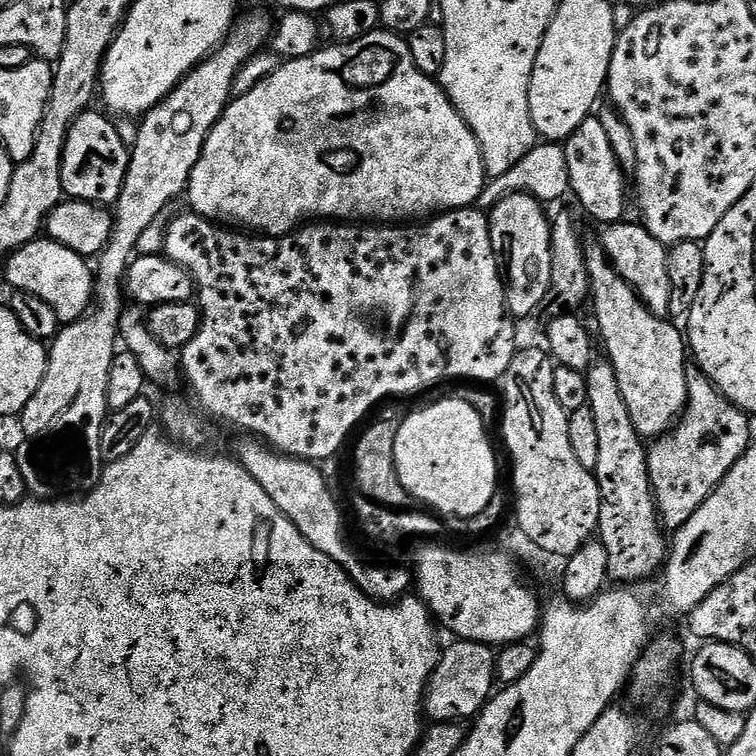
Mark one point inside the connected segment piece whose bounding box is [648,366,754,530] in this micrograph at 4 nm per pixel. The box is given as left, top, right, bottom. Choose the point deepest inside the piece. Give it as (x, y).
(684, 467)

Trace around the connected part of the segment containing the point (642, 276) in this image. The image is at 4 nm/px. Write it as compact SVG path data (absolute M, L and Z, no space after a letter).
M643 223L610 224L603 229L602 243L606 254L618 274L628 283L640 301L656 316L667 317L670 310L670 270L668 269L668 248L654 234L644 228Z

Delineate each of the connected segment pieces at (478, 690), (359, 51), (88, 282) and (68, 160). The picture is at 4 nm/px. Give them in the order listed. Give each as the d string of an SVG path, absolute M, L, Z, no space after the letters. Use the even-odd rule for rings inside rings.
M459 638L451 642L453 644L449 648L447 645L441 651L440 661L428 679L426 716L432 722L468 722L479 717L484 711L486 701L493 695L492 684L497 683L497 649L493 645Z
M377 30L377 31L374 31L374 32L371 32L371 33L370 33L370 34L366 34L366 35L365 35L365 36L363 36L363 37L362 37L362 38L358 38L358 39L357 39L357 40L355 40L355 41L354 41L354 42L350 42L350 43L349 43L349 44L341 44L341 43L339 43L339 42L336 42L336 43L333 43L333 44L332 44L332 45L331 45L331 46L332 46L332 47L333 47L333 48L327 48L327 46L324 46L324 47L321 47L321 48L320 48L320 49L319 49L319 50L317 50L317 51L315 51L315 52L311 52L311 54L310 54L310 55L309 55L309 56L307 56L307 57L306 57L306 58L298 58L298 59L297 59L297 60L284 60L284 61L283 61L283 63L281 63L281 66L280 66L280 68L279 68L279 69L278 69L278 70L274 70L274 74L270 74L270 78L266 78L266 79L265 79L265 80L263 80L263 81L262 81L262 82L258 82L258 86L254 86L254 90L250 90L250 94L242 94L242 95L241 95L241 96L237 96L237 97L235 97L235 99L233 99L233 100L232 100L232 101L231 101L231 103L229 103L229 105L228 105L228 107L227 107L227 108L225 108L225 110L224 110L224 113L223 113L223 114L221 114L221 116L220 116L220 120L219 120L219 122L218 122L218 123L217 123L217 124L216 124L216 125L214 125L214 126L213 126L213 128L212 128L212 129L211 129L211 130L210 130L210 134L209 134L209 135L208 135L208 136L207 136L207 137L206 137L206 139L204 139L204 149L203 149L203 150L202 150L202 154L201 154L201 155L200 155L200 157L199 157L199 158L198 158L198 162L197 162L197 163L196 163L196 165L195 165L195 166L194 166L194 170L193 170L193 171L192 171L192 177L190 177L190 179L188 179L188 186L187 186L187 189L186 189L186 200L189 200L189 202L190 202L190 203L192 203L192 204L189 204L189 205L190 205L190 208L191 208L191 211L193 211L193 212L195 212L195 213L196 213L196 215L198 215L198 216L204 216L204 217L205 217L205 218L206 218L206 219L207 219L207 220L211 220L211 221L213 221L213 222L215 222L215 223L216 223L216 224L217 224L217 225L220 225L220 226L231 226L231 227L232 227L232 228L233 228L233 229L236 229L236 230L247 230L247 231L248 231L248 232L249 232L249 233L252 233L252 234L263 234L263 235L265 235L265 236L274 236L274 237L277 237L277 238L279 238L279 237L282 237L282 236L287 236L287 235L289 235L289 234L291 234L291 233L293 233L293 232L295 232L295 231L297 231L297 229L299 229L299 228L300 228L300 227L301 227L301 226L304 226L304 225L307 225L307 224L308 224L308 223L309 223L309 222L316 222L316 221L319 221L319 220L320 220L320 219L321 219L321 218L323 218L323 219L324 219L324 220L325 220L325 221L328 221L328 222L371 222L371 223L372 223L372 224L373 224L373 225L376 225L376 226L400 226L400 225L403 225L403 224L404 224L404 223L405 223L405 222L420 222L420 221L423 221L423 220L424 220L424 219L425 219L425 218L431 218L431 217L433 217L433 216L435 216L435 215L437 215L437 214L443 214L443 213L445 213L445 212L451 212L451 211L453 211L453 210L455 210L455 209L457 209L457 208L470 208L470 207L473 207L473 205L475 205L475 203L476 203L476 200L477 200L477 199L478 199L478 197L480 197L480 196L482 196L482 195L485 195L485 192L486 192L486 189L484 189L484 180L485 180L485 181L486 181L486 173L485 173L485 170L484 170L484 159L483 159L483 158L482 158L482 150L481 150L481 149L480 149L480 143L479 143L479 142L478 142L478 138L474 138L474 134L473 134L473 133L472 133L472 131L471 131L471 130L470 130L470 126L469 126L469 125L468 125L468 124L467 124L467 123L466 123L466 122L465 122L465 120L464 120L464 119L463 119L463 118L462 118L462 114L458 114L458 110L457 110L457 109L456 109L456 108L455 108L455 106L454 106L454 105L453 105L453 104L452 104L452 103L451 103L451 102L450 102L450 98L449 98L449 97L448 97L448 96L447 96L447 94L445 94L445 92L444 92L444 90L443 90L443 88L441 88L441 87L440 87L440 85L439 85L439 83L437 83L437 81L436 81L436 80L435 80L435 79L433 79L433 77L430 77L430 76L427 76L427 75L426 75L426 74L422 74L422 70L418 70L418 66L414 66L414 62L413 62L413 61L412 61L412 59L411 59L411 58L410 58L410 50L409 50L409 49L408 49L408 41L407 41L407 39L405 39L405 37L404 37L404 36L403 36L403 35L400 35L400 34L397 34L397 33L395 33L395 32L390 32L390 31L387 31L387 30Z
M37 238L29 244L23 244L9 256L6 271L15 291L38 294L38 298L42 298L42 302L46 302L46 306L58 314L61 325L80 320L92 306L96 282L89 261L58 242Z
M96 111L83 112L70 126L62 154L62 186L65 197L112 206L122 194L130 148L119 137L115 123L103 111Z

